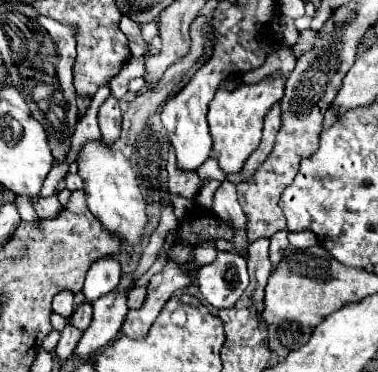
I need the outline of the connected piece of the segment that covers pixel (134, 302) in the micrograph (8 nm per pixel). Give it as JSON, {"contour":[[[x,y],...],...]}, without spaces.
{"contour":[[[132,288],[132,292],[128,292],[126,296],[126,302],[128,302],[128,308],[140,308],[142,302],[144,302],[144,296],[146,296],[146,288]]]}

